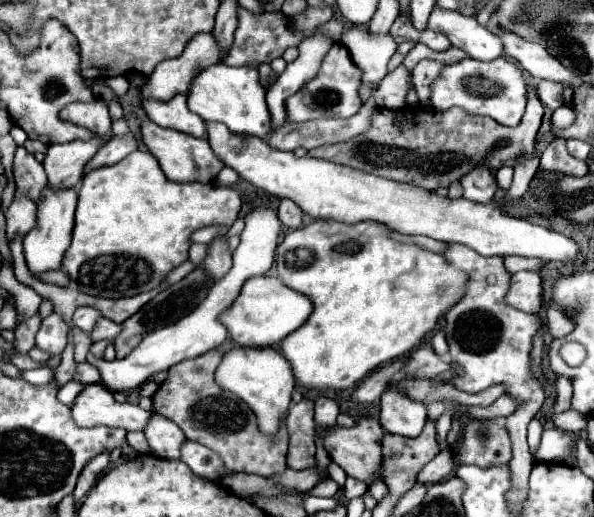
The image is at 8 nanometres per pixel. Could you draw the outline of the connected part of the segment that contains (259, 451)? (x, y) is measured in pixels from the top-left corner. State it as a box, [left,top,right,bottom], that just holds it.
[152,349,286,477]

